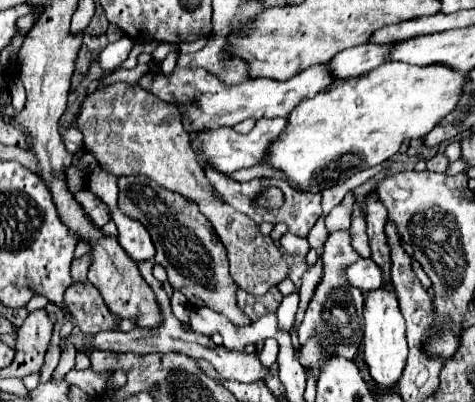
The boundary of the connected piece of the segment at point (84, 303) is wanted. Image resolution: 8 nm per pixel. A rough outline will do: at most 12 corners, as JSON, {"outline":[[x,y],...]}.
{"outline":[[73,283],[63,297],[87,333],[115,329],[115,319],[91,283]]}

